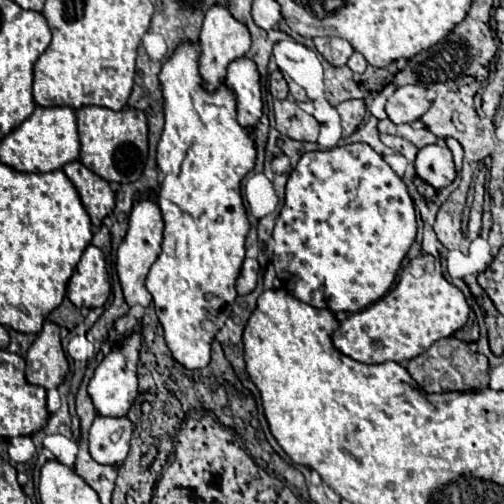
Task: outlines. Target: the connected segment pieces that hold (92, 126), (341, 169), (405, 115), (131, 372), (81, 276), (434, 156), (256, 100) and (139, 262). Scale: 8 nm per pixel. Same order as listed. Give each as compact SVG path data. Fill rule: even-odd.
M84 106L76 110L76 118L82 142L80 162L108 182L136 182L144 170L148 154L146 114L136 108L122 108L114 112L104 106Z
M368 144L306 152L288 176L286 202L274 226L272 264L282 288L298 300L332 312L360 312L394 284L400 264L416 238L414 202L402 178Z
M418 84L400 86L386 102L386 114L394 124L414 122L430 108L430 100L426 98L426 88Z
M140 330L132 332L130 336L122 338L122 342L112 342L110 352L104 356L104 360L98 364L90 384L88 394L102 416L126 416L128 408L132 406L134 398L138 396L138 382L136 382L136 366L138 366L138 354L142 346L142 334Z
M88 246L68 280L66 294L70 302L78 308L98 308L104 306L104 302L110 296L110 282L106 272L106 260L100 248Z
M424 146L416 156L416 174L436 190L448 186L456 178L452 152L446 146Z
M238 58L228 66L226 88L236 94L236 112L238 124L252 130L262 116L262 94L260 94L260 76L256 64L248 58Z
M150 192L140 194L140 198L134 200L134 206L130 212L130 226L128 226L128 232L126 232L120 248L118 248L118 258L116 258L118 278L120 278L128 306L134 306L134 304L148 306L152 302L152 296L146 290L144 282L150 272L150 266L156 262L156 258L162 250L162 228L164 228L164 220L162 220L158 204L150 198Z

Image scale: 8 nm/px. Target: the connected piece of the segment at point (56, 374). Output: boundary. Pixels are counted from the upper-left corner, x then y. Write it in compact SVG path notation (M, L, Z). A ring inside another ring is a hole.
M46 320L26 354L26 378L46 390L58 388L68 374L68 360L60 344L60 326Z

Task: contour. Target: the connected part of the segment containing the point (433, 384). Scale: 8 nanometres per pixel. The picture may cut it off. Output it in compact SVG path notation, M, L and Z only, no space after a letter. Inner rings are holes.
M454 336L440 338L426 352L412 358L406 364L406 368L408 368L410 376L416 380L416 384L428 394L430 392L450 392L450 390L468 392L468 390L476 390L476 388L480 390L480 388L488 386L488 360L486 360L486 356L472 352L466 342L462 342Z

